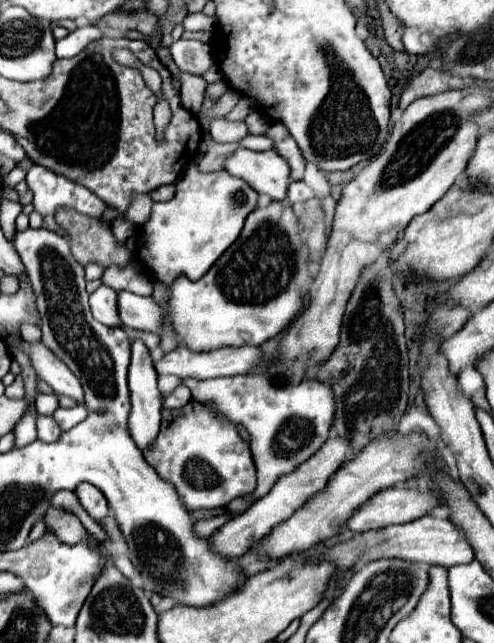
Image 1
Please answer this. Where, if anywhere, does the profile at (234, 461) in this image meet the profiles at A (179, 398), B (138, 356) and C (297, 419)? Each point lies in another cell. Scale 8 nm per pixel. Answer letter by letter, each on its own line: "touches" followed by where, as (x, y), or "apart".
A: touches (180, 407)
B: touches (158, 432)
C: touches (255, 468)

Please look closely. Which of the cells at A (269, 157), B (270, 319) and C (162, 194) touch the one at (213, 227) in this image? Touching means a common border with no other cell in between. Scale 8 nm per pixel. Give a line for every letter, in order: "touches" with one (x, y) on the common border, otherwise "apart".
A: touches (244, 180)
B: touches (218, 257)
C: touches (171, 198)

